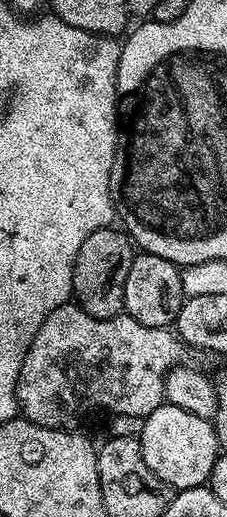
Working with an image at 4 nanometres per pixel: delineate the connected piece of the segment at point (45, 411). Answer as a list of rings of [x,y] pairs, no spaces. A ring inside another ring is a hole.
[[[59,306],[46,316],[22,360],[16,385],[16,405],[28,421],[51,430],[75,427],[75,422],[82,421],[91,410],[105,410],[108,414],[143,420],[150,412],[165,405],[164,382],[180,362],[180,349],[181,343],[171,329],[146,327],[125,312],[114,318],[95,318],[81,306]]]

